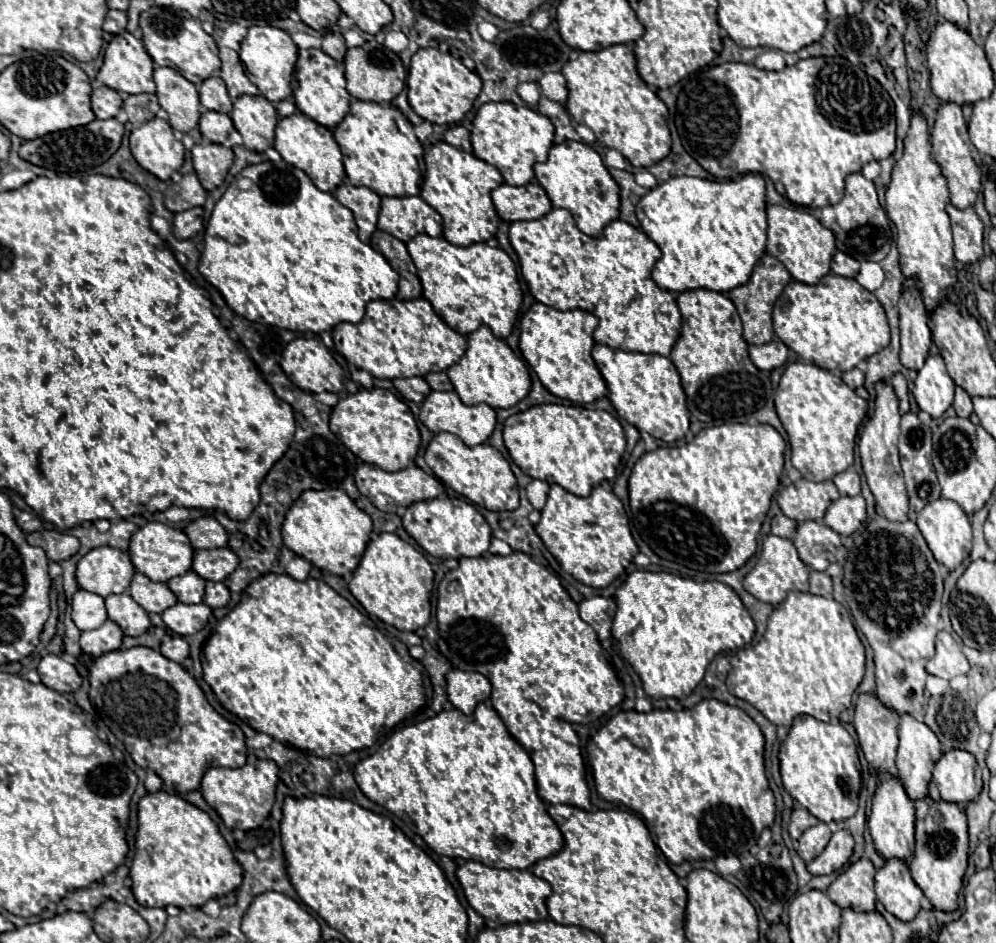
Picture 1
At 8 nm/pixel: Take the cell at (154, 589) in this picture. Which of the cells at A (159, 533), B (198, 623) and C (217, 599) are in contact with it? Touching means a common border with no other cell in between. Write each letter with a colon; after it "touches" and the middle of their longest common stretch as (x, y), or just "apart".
A: touches (149, 578)
B: touches (168, 607)
C: apart

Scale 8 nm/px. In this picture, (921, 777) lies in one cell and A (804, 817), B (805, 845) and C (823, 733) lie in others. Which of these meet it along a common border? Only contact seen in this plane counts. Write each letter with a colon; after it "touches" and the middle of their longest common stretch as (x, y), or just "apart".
A: apart
B: apart
C: apart

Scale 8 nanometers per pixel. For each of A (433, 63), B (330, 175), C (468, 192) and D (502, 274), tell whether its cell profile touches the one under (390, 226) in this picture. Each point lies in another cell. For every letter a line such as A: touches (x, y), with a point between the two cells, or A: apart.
A: apart
B: apart
C: touches (435, 211)
D: touches (423, 233)

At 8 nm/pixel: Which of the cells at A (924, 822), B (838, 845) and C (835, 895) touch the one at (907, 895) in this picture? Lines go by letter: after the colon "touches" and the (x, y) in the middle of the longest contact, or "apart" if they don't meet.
A: touches (914, 881)
B: apart
C: touches (874, 885)

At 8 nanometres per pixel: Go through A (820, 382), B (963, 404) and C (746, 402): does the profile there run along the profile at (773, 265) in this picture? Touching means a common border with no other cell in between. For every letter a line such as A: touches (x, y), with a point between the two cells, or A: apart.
A: apart
B: apart
C: touches (739, 317)

